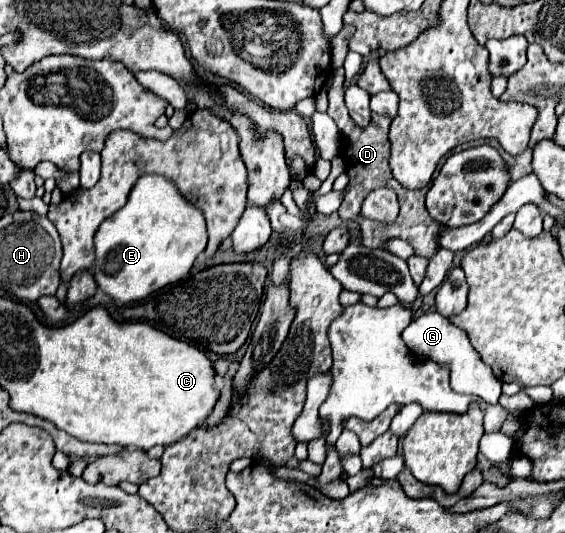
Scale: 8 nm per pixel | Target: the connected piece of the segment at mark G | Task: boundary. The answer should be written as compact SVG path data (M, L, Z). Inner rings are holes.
M438 312L432 314L422 314L420 318L412 320L412 324L404 330L402 334L406 346L422 358L430 358L434 362L440 362L450 368L450 378L452 378L452 388L460 394L470 394L486 404L498 404L498 398L502 394L502 382L492 374L492 368L486 366L478 352L472 348L470 338L466 336L464 330L456 328L452 322L448 322L444 316Z

